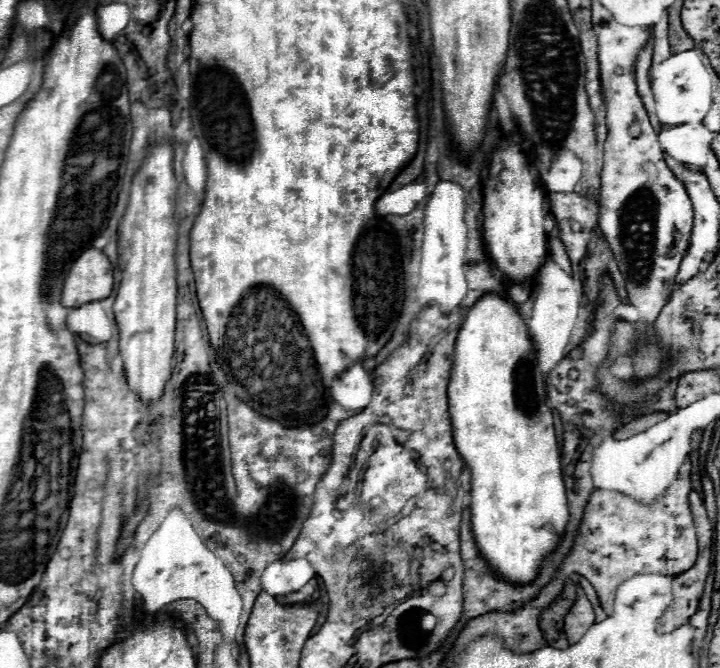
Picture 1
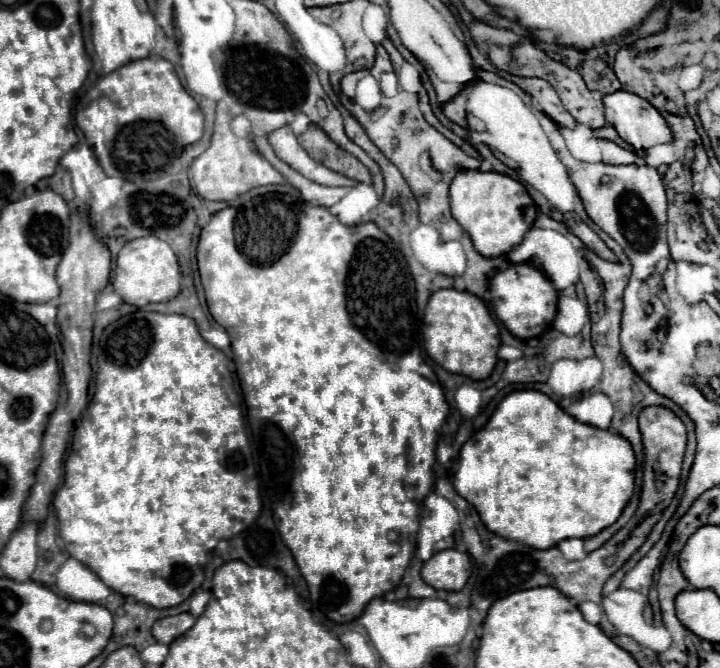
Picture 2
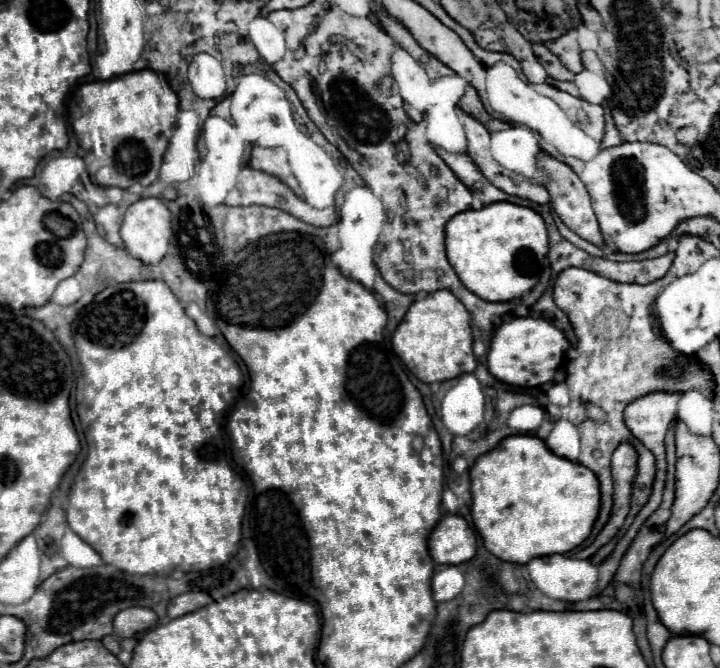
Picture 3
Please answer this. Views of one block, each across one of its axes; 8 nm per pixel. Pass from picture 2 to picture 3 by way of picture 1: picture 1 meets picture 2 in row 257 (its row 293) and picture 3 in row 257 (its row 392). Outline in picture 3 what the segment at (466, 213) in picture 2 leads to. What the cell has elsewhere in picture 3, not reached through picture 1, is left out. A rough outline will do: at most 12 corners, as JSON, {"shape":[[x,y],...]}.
{"shape":[[460,212],[446,254],[470,292],[510,302],[548,254],[538,212]]}

